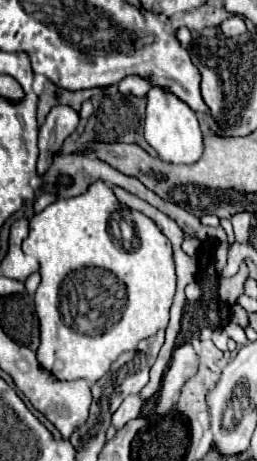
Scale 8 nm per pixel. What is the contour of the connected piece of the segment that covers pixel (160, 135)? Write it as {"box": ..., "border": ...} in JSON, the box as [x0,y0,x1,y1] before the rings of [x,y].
{"box":[145,87,203,165],"border":[[[151,87],[147,95],[147,117],[145,117],[145,139],[155,149],[157,157],[165,163],[185,163],[191,165],[201,159],[203,153],[203,133],[199,129],[195,113],[189,105],[181,103],[175,95],[169,95],[161,87]]]}

